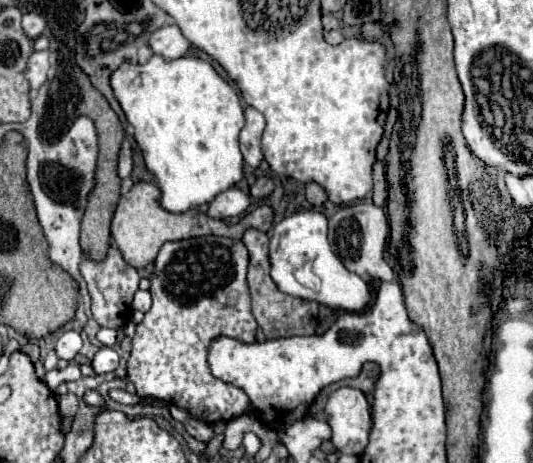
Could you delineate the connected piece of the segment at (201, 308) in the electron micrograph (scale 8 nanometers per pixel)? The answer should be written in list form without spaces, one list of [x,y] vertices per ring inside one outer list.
[[[199,236],[179,242],[167,242],[161,246],[155,268],[149,276],[149,294],[153,298],[153,306],[137,324],[131,358],[127,362],[127,378],[133,382],[139,396],[151,396],[171,402],[205,424],[231,422],[249,408],[251,400],[247,398],[247,394],[237,386],[219,382],[219,378],[215,378],[211,374],[211,368],[207,366],[207,350],[211,346],[211,340],[219,336],[229,336],[243,344],[257,340],[257,322],[251,314],[251,298],[247,286],[247,266],[249,252],[241,240],[233,238]]]

